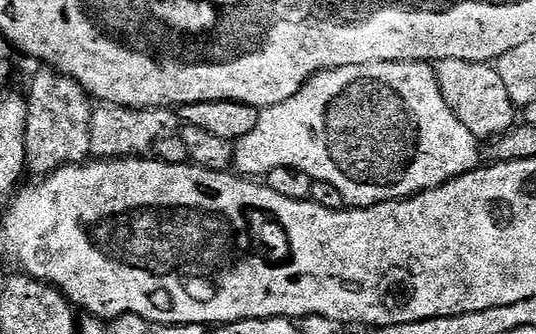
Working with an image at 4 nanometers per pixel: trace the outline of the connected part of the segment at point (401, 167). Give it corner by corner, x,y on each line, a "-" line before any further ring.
371,62
367,66
343,66
335,70
319,72
316,76
312,76
294,96
287,98
287,102
279,102
275,106
264,109
260,113
255,130
236,141
232,167
245,178
264,178
269,171
275,170
276,167
294,168
295,171
301,171
309,176
312,181
331,182
331,186
335,186
335,190
339,190
339,194
343,194
346,205
370,208
383,202
406,200
409,196
418,196
429,188
438,188
440,184
445,184
457,176
473,171
482,163
482,160
483,152
479,147
478,137
473,136
471,130
467,130
467,126
463,126
463,122
459,122
459,118
455,118
455,114
447,106
447,102
443,102
437,75
428,63

